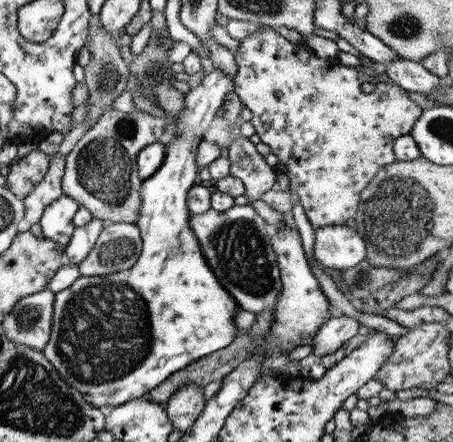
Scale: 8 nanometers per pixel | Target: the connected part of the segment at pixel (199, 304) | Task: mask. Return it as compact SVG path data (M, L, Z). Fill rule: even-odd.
M214 68L211 72L203 76L197 86L190 88L189 91L184 94L182 109L178 112L178 117L176 118L174 137L165 147L165 159L161 161L159 168L151 173L151 176L140 181L139 194L141 197L141 204L138 212L138 221L135 225L140 232L142 247L139 256L131 265L131 268L97 277L80 276L67 288L54 293L49 338L41 353L43 357L49 361L49 365L57 370L59 379L63 380L65 385L71 386L71 388L77 390L77 393L80 393L81 397L83 397L83 402L87 403L89 406L93 406L93 409L107 410L108 408L129 402L135 398L140 398L151 391L151 389L155 388L155 386L158 386L163 380L166 380L171 374L177 373L178 370L185 369L189 363L192 364L195 360L208 356L211 352L229 346L229 343L237 336L237 332L239 332L239 330L236 330L234 320L232 319L236 310L239 308L232 299L232 296L221 288L215 275L207 268L206 260L201 256L200 246L197 244L189 228L189 212L185 202L187 196L186 192L194 185L193 182L195 182L199 171L199 167L195 164L198 142L200 142L200 138L203 138L207 132L211 120L215 117L215 110L222 105L225 94L232 92L233 79L234 74L224 74L224 72L221 72L218 68Z

